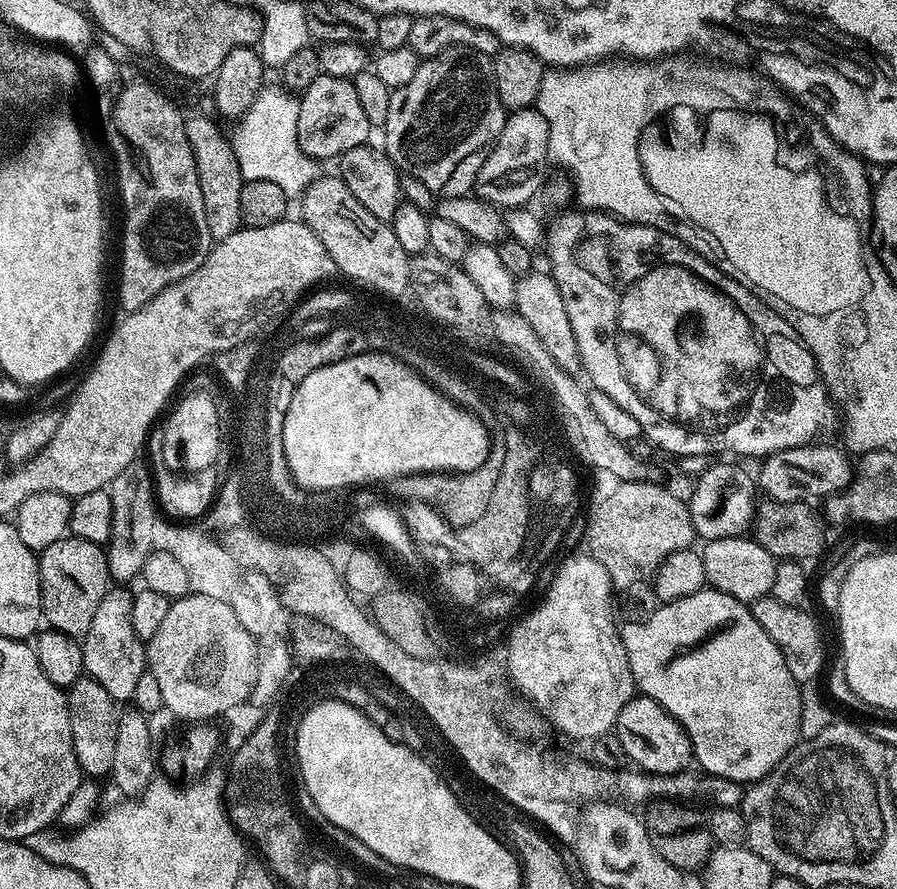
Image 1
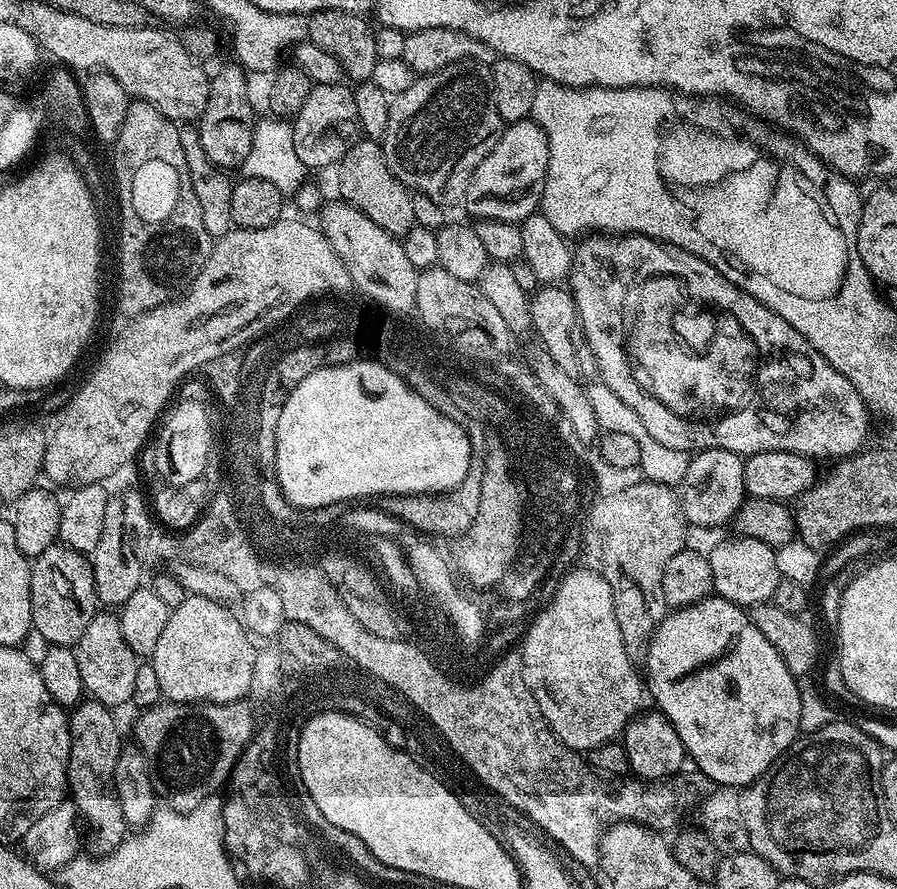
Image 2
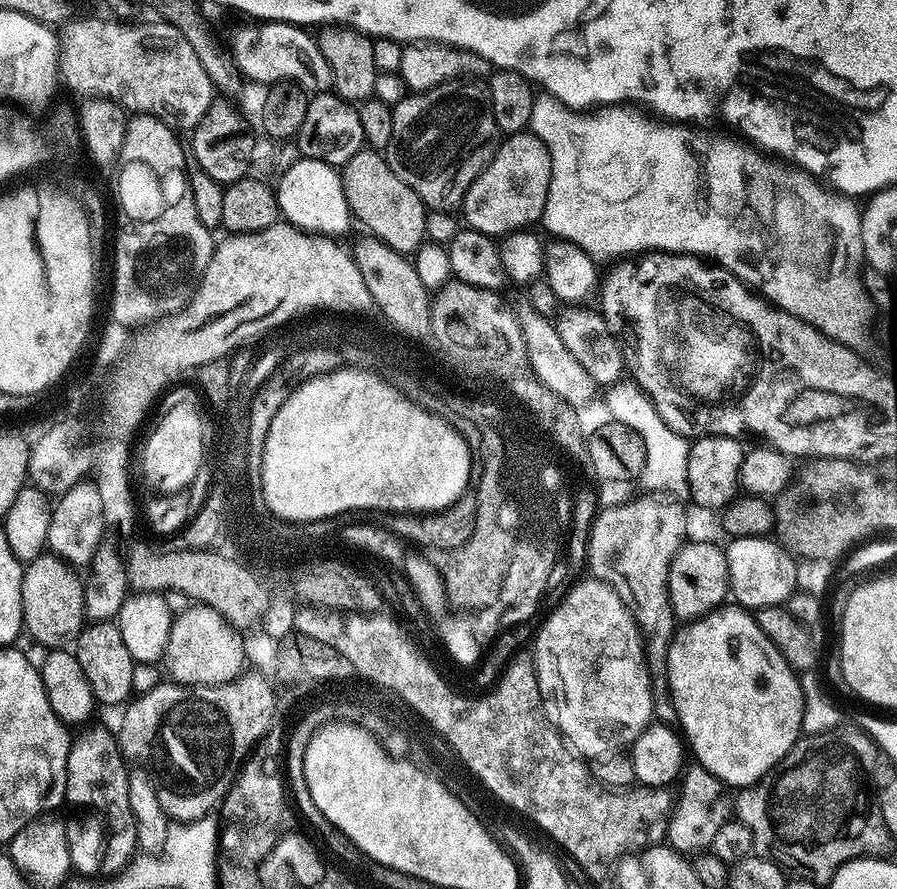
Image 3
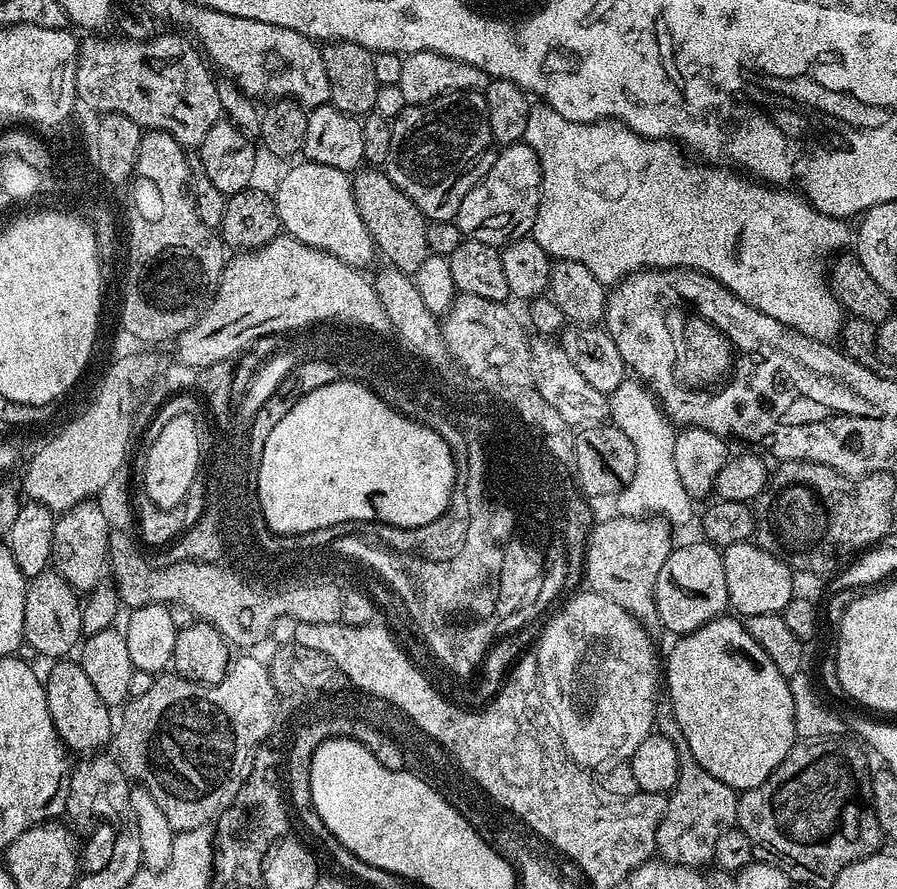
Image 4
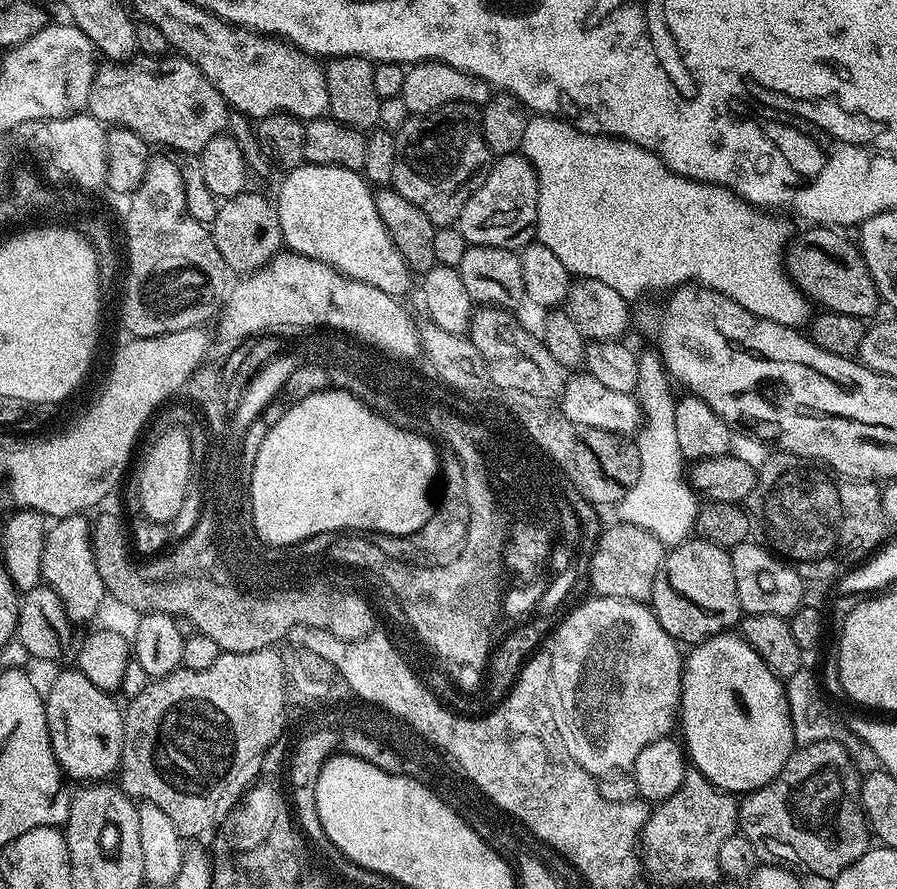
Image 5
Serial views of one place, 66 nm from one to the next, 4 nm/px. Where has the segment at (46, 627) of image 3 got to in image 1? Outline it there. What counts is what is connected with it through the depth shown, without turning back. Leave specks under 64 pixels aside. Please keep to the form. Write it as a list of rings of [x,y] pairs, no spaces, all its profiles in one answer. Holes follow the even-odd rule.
[[[69,535],[67,538],[54,542],[54,546],[46,546],[43,552],[38,556],[40,562],[40,606],[42,609],[43,619],[46,621],[49,629],[57,632],[64,632],[68,636],[77,638],[83,637],[86,630],[90,630],[90,621],[94,619],[94,610],[98,610],[98,602],[102,602],[102,598],[107,594],[110,587],[110,577],[108,574],[108,554],[101,545],[90,542],[89,540],[80,540],[77,536]]]

